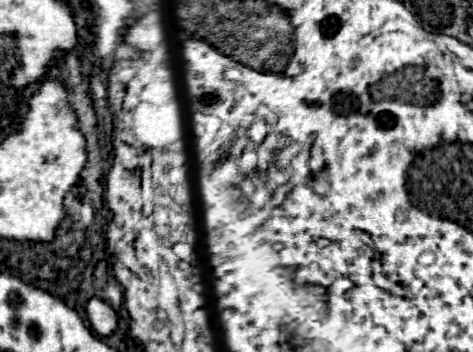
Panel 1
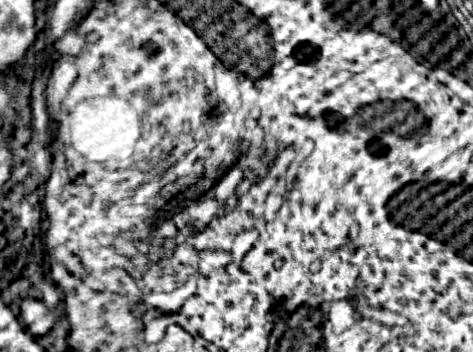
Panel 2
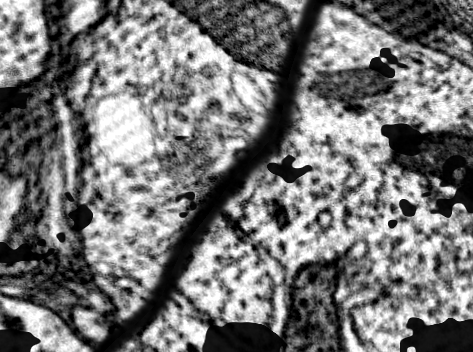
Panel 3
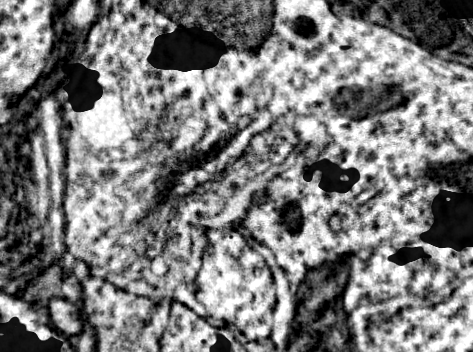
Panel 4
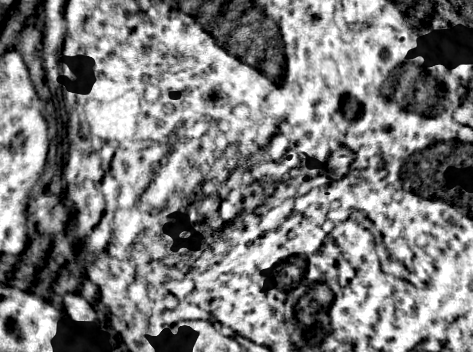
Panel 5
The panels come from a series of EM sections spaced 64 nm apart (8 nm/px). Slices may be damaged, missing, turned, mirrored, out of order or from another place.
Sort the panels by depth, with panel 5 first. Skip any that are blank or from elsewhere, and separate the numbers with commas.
5, 1, 2, 3, 4

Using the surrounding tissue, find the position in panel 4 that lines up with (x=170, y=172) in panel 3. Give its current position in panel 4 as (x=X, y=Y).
(x=144, y=155)

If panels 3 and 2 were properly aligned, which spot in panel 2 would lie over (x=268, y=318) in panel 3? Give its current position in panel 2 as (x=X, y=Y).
(x=260, y=346)

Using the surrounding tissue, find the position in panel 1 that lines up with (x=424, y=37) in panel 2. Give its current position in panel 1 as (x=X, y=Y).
(x=430, y=7)

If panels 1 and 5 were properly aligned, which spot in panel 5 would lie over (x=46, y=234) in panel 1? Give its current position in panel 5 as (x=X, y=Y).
(x=4, y=241)

